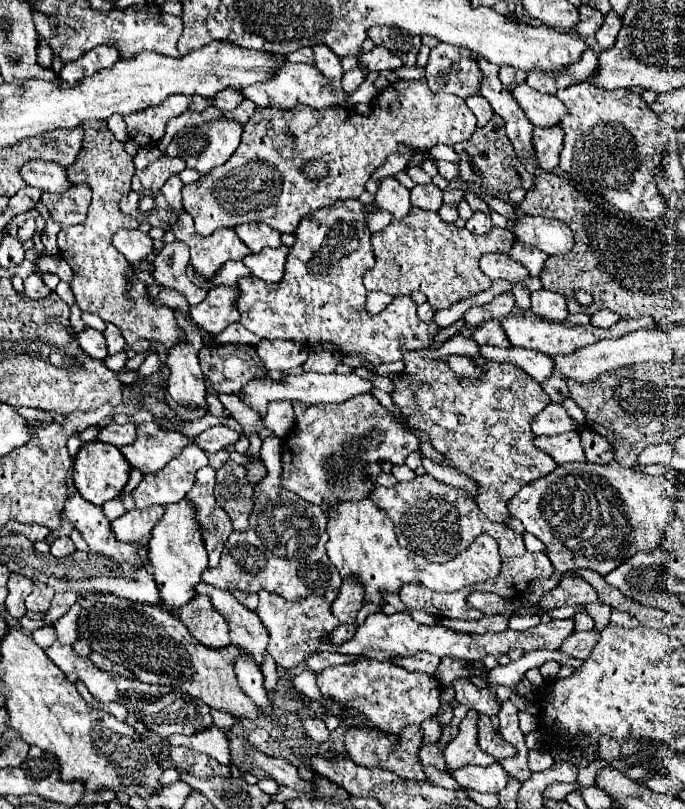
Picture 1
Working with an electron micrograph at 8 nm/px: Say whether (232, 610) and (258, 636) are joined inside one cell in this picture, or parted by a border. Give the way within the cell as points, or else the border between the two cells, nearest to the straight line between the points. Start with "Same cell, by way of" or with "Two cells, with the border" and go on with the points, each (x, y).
Same cell, by way of (244, 614)

